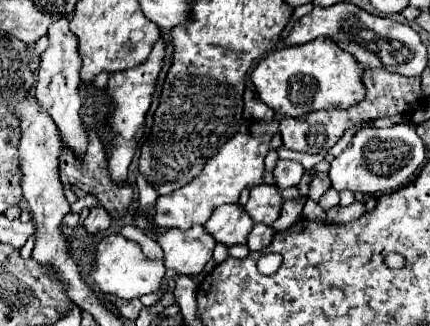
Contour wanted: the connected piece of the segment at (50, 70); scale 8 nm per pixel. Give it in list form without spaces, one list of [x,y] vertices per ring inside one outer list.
[[[61,17],[61,21],[55,21],[49,25],[49,47],[41,57],[41,67],[37,73],[37,85],[35,85],[35,97],[49,113],[49,117],[55,121],[63,143],[67,145],[69,151],[75,153],[75,157],[81,161],[85,157],[85,149],[89,145],[89,133],[87,127],[81,121],[79,109],[81,109],[81,97],[79,97],[79,55],[77,55],[77,37],[69,31],[69,17]]]

